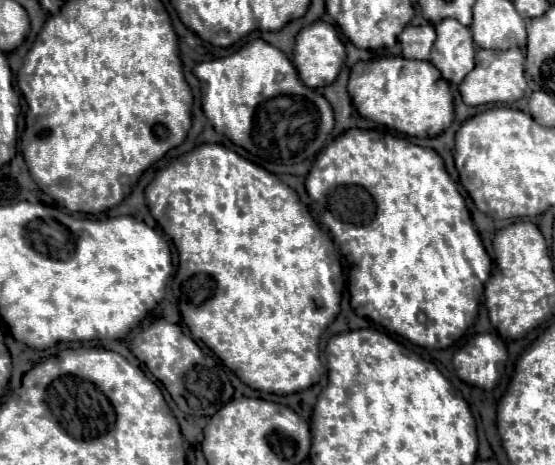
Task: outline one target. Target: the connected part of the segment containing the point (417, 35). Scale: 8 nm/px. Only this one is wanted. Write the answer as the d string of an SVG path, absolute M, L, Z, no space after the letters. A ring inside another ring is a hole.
M408 25L400 33L402 57L404 59L422 59L422 61L428 61L432 45L434 45L434 39L436 39L436 33L434 33L432 25L420 25L420 27Z

